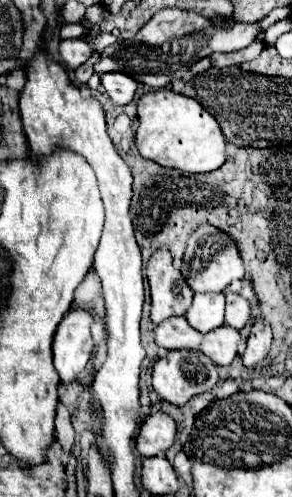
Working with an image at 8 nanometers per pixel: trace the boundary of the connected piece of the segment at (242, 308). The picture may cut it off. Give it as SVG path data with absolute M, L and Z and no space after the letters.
M227 293L227 305L225 305L225 325L233 327L233 329L241 329L249 315L251 315L251 309L249 309L249 301L243 299L241 295L235 295L235 293Z

